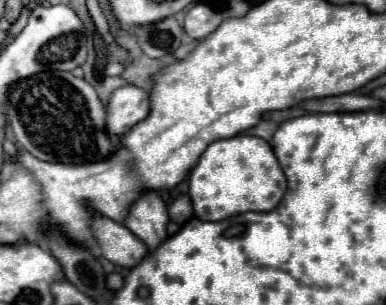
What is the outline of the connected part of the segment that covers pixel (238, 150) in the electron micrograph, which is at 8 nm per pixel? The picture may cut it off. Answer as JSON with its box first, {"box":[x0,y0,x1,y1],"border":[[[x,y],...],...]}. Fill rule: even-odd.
{"box":[189,135,287,221],"border":[[[235,135],[213,141],[189,175],[193,215],[201,221],[223,221],[247,211],[271,211],[287,191],[287,179],[271,145],[253,135]]]}

